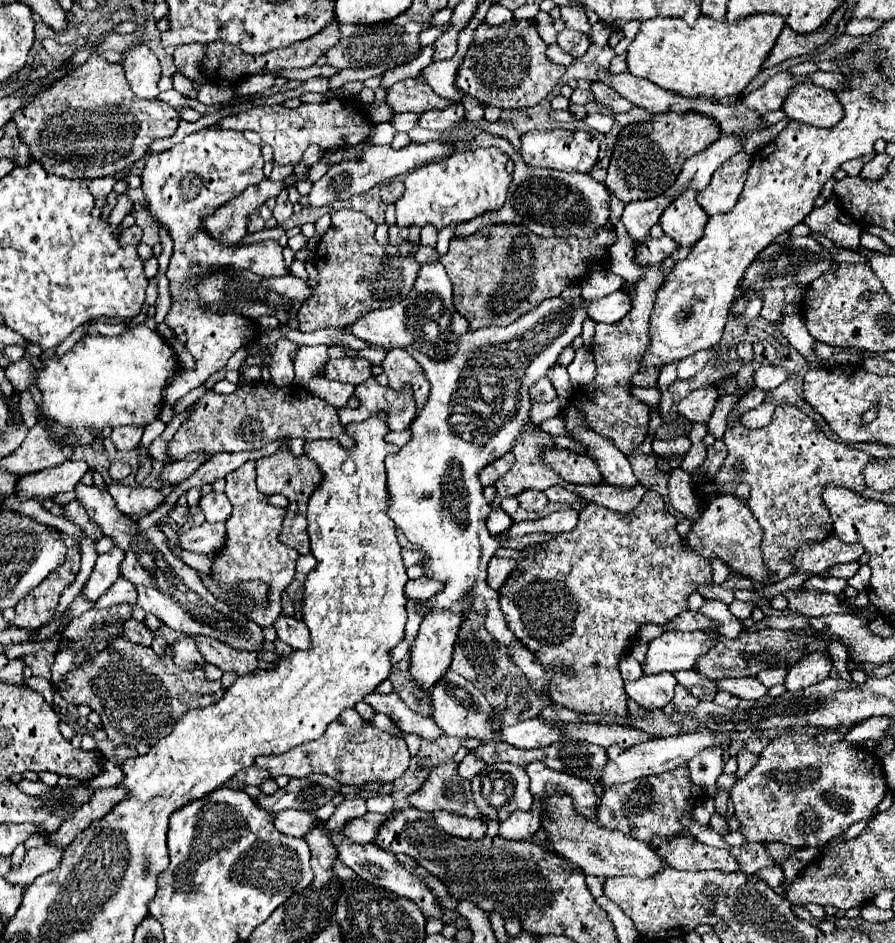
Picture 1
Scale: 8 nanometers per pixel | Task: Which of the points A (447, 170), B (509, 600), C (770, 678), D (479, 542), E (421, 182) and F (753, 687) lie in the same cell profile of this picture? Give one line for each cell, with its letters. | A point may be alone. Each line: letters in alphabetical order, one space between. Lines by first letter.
A E
B
C
D
F

